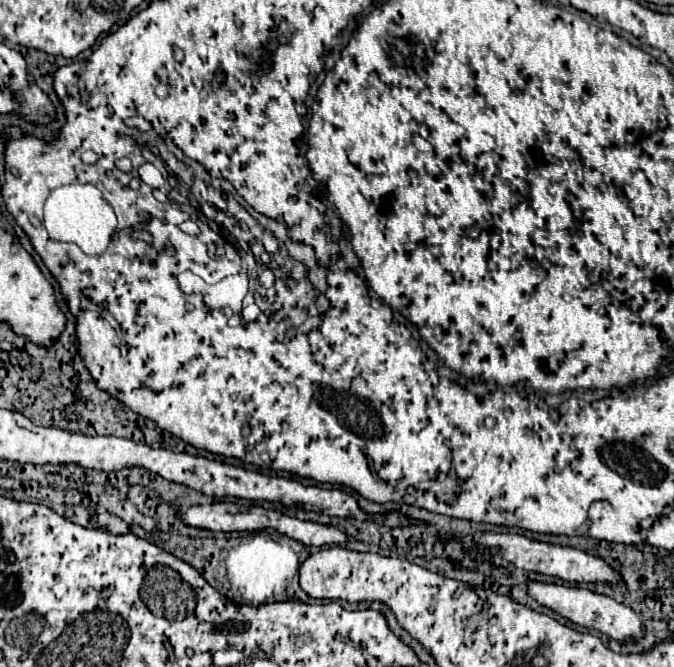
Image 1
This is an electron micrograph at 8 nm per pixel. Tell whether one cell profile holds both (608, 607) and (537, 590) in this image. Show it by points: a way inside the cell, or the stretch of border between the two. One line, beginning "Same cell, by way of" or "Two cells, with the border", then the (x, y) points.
Same cell, by way of (573, 596)

